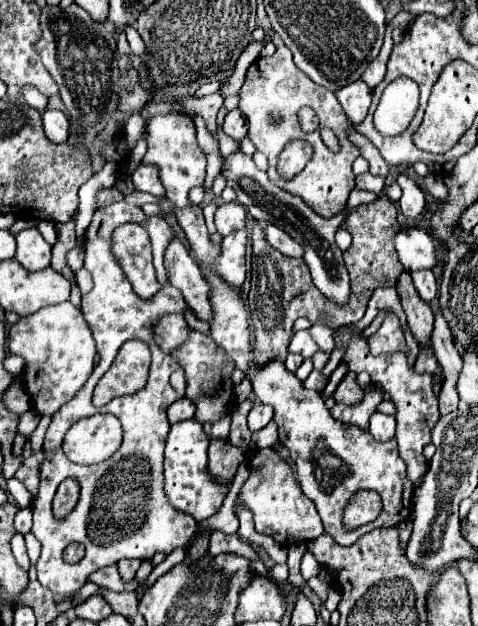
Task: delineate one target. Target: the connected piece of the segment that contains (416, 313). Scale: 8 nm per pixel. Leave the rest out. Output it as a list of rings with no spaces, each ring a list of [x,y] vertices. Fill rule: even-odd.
[[[404,271],[398,277],[396,291],[400,295],[402,307],[408,317],[408,329],[412,331],[412,335],[420,347],[428,347],[430,337],[432,337],[432,329],[434,329],[434,313],[432,313],[432,307],[420,299],[418,291],[412,285],[408,271]]]

